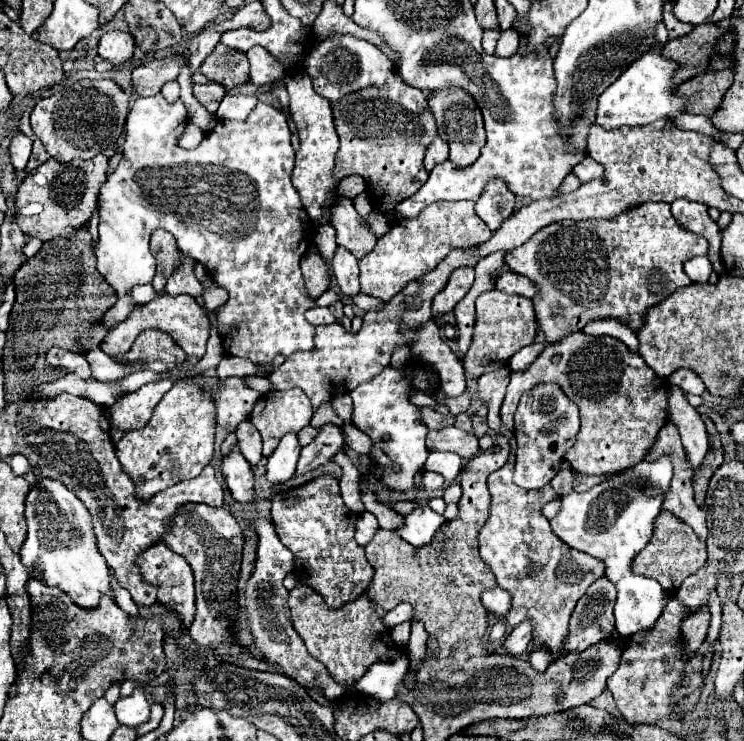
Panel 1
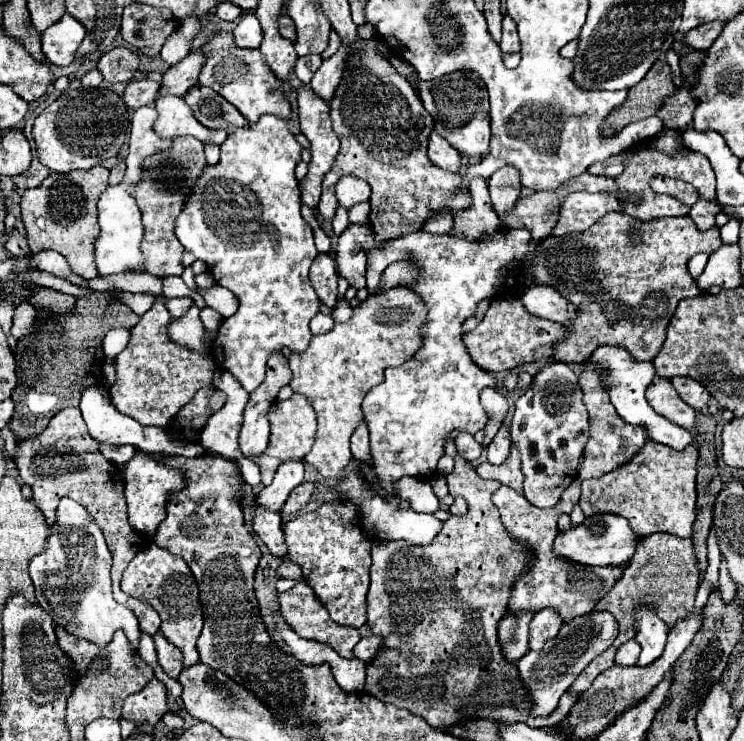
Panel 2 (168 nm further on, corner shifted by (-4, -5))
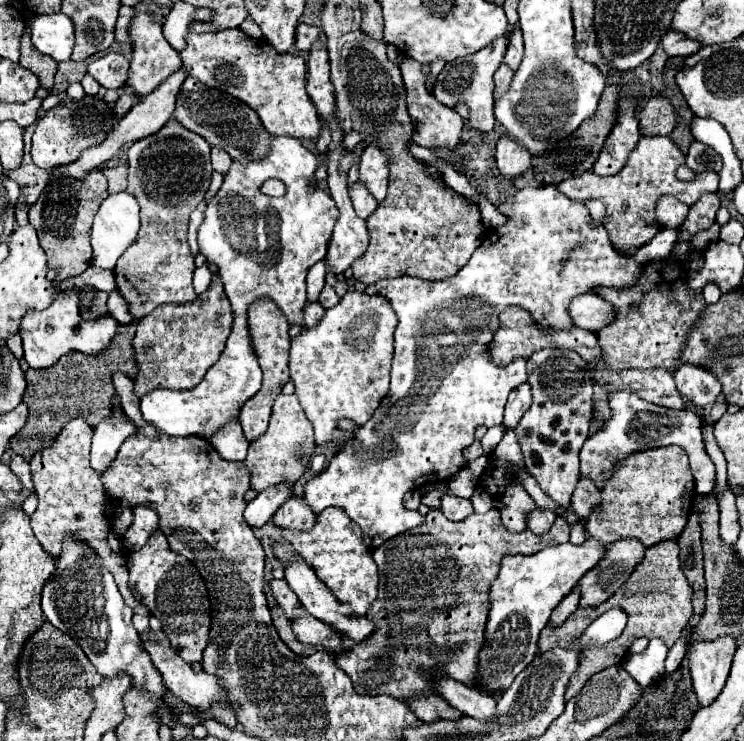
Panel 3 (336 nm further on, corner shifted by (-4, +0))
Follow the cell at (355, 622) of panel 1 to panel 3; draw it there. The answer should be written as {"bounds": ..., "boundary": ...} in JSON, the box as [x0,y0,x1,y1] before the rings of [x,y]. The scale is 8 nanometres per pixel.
{"bounds":[269,580,299,618],"boundary":[[[271,580],[269,586],[271,586],[271,592],[273,592],[277,604],[279,604],[279,606],[283,608],[283,612],[291,618],[291,616],[293,616],[293,610],[299,606],[295,592],[289,588],[289,584],[287,584],[285,580]]]}

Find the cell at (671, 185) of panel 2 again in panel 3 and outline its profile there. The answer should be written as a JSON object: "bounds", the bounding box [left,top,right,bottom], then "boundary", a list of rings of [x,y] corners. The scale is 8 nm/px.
{"bounds":[557,136,719,252],"boundary":[[[643,136],[627,158],[627,164],[615,176],[597,176],[593,172],[585,172],[561,182],[557,188],[571,200],[603,200],[605,218],[601,220],[601,224],[605,224],[613,248],[617,252],[631,252],[645,246],[661,230],[661,224],[655,220],[655,204],[661,196],[671,194],[683,204],[691,206],[699,200],[699,196],[717,192],[719,176],[715,172],[705,172],[693,176],[689,182],[683,182],[675,176],[681,164],[685,164],[685,156],[667,136]]]}

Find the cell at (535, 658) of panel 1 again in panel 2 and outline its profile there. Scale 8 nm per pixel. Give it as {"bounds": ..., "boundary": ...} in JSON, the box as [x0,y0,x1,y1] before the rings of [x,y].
{"bounds":[517,611,617,715],"boundary":[[[591,611],[575,617],[571,623],[565,623],[557,637],[549,639],[543,649],[529,651],[525,657],[517,661],[517,669],[521,679],[525,681],[531,699],[533,699],[533,715],[549,715],[555,711],[559,697],[571,687],[577,675],[593,661],[599,653],[603,653],[617,637],[617,621],[607,611]]]}

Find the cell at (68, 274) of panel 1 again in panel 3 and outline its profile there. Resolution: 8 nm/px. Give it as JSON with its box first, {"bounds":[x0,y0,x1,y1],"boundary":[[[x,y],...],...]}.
{"bounds":[11,320,137,462],"boundary":[[[137,320],[131,326],[119,326],[117,336],[113,338],[107,352],[87,358],[81,366],[59,366],[59,362],[47,370],[33,370],[27,372],[27,390],[23,402],[29,406],[29,418],[25,428],[11,440],[11,450],[31,462],[35,452],[51,446],[51,440],[65,428],[67,420],[75,416],[83,416],[83,420],[95,428],[99,420],[107,420],[111,412],[111,396],[115,394],[113,388],[113,372],[115,368],[123,370],[127,376],[137,374],[137,364],[133,362],[133,336],[135,336]]]}

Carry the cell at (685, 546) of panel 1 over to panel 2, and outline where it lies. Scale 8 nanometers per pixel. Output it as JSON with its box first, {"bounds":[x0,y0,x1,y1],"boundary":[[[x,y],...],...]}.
{"bounds":[571,533,699,693],"boundary":[[[653,533],[653,535],[643,537],[637,545],[637,551],[635,551],[631,563],[625,567],[621,579],[615,583],[615,587],[595,607],[595,609],[609,611],[609,613],[615,615],[615,619],[619,621],[619,635],[605,653],[597,655],[587,665],[587,669],[583,669],[583,673],[571,685],[571,691],[583,693],[585,689],[591,687],[591,683],[595,681],[597,675],[601,675],[603,671],[613,667],[615,651],[619,649],[619,645],[623,645],[627,639],[633,639],[633,635],[635,635],[635,627],[631,625],[633,623],[631,609],[639,601],[655,605],[659,617],[669,627],[673,627],[679,617],[685,617],[693,609],[697,585],[699,585],[699,561],[695,559],[695,545],[689,537],[681,539],[681,537],[675,537],[671,533]]]}

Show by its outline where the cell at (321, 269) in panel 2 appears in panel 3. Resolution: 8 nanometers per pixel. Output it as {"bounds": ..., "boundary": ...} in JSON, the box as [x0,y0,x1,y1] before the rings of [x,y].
{"bounds":[317,284,339,308],"boundary":[[[325,284],[323,290],[321,290],[321,294],[319,294],[319,300],[317,300],[317,302],[319,302],[323,308],[333,308],[333,306],[339,302],[339,296],[335,294],[333,286]]]}

